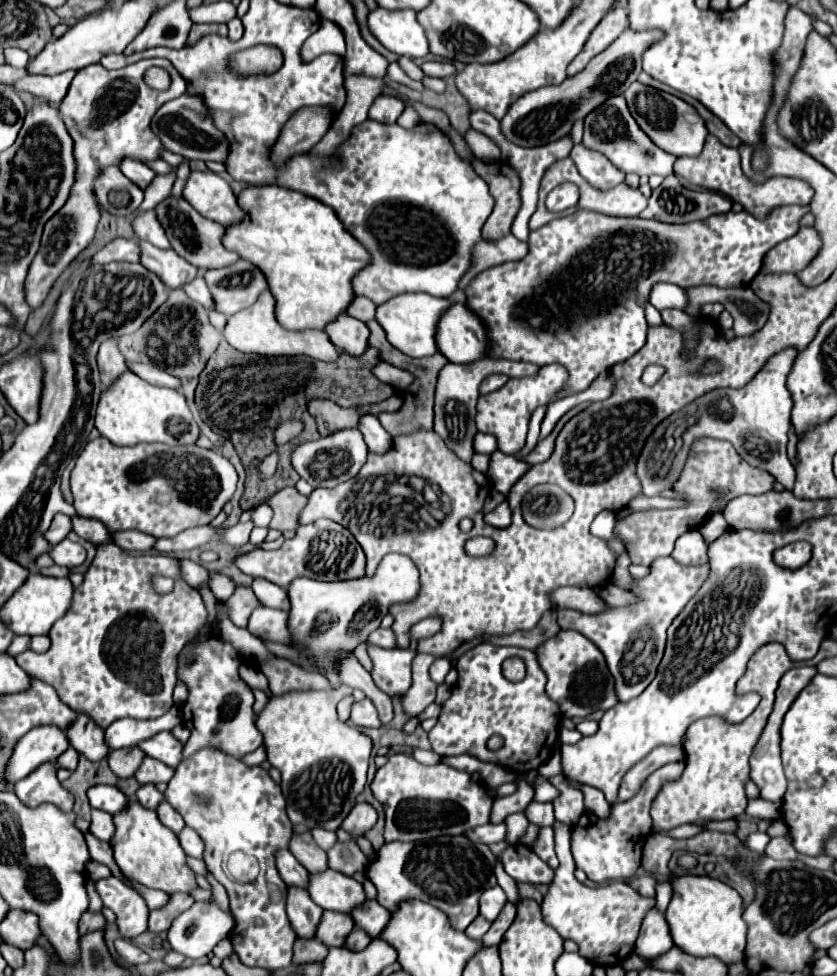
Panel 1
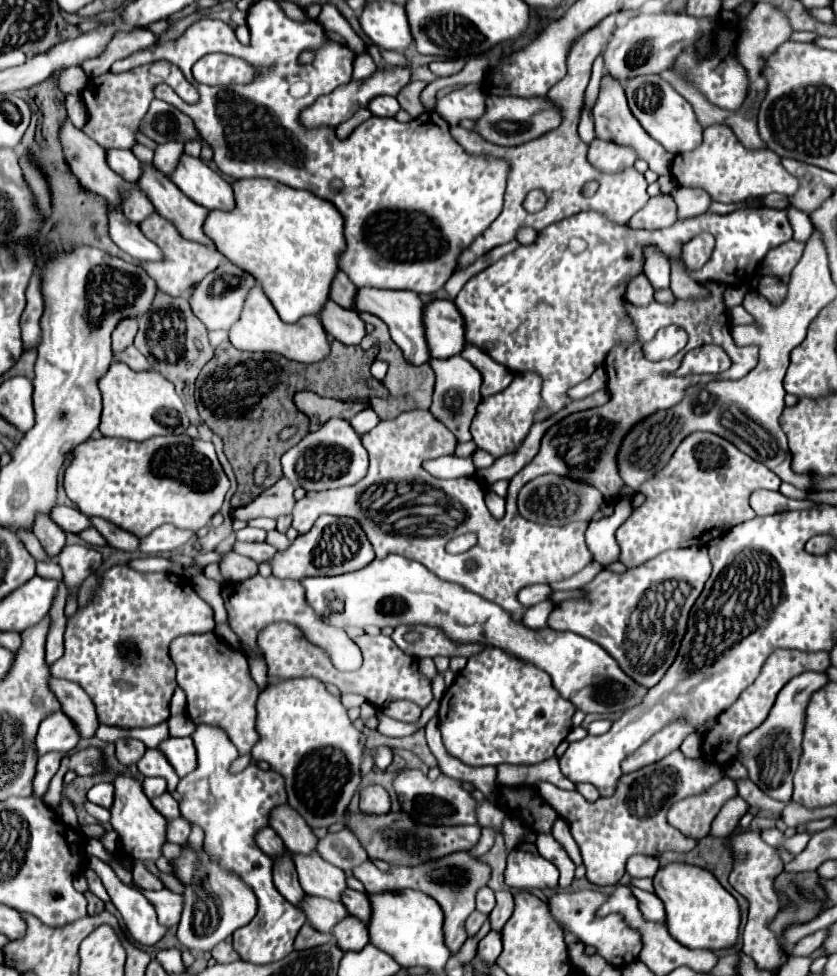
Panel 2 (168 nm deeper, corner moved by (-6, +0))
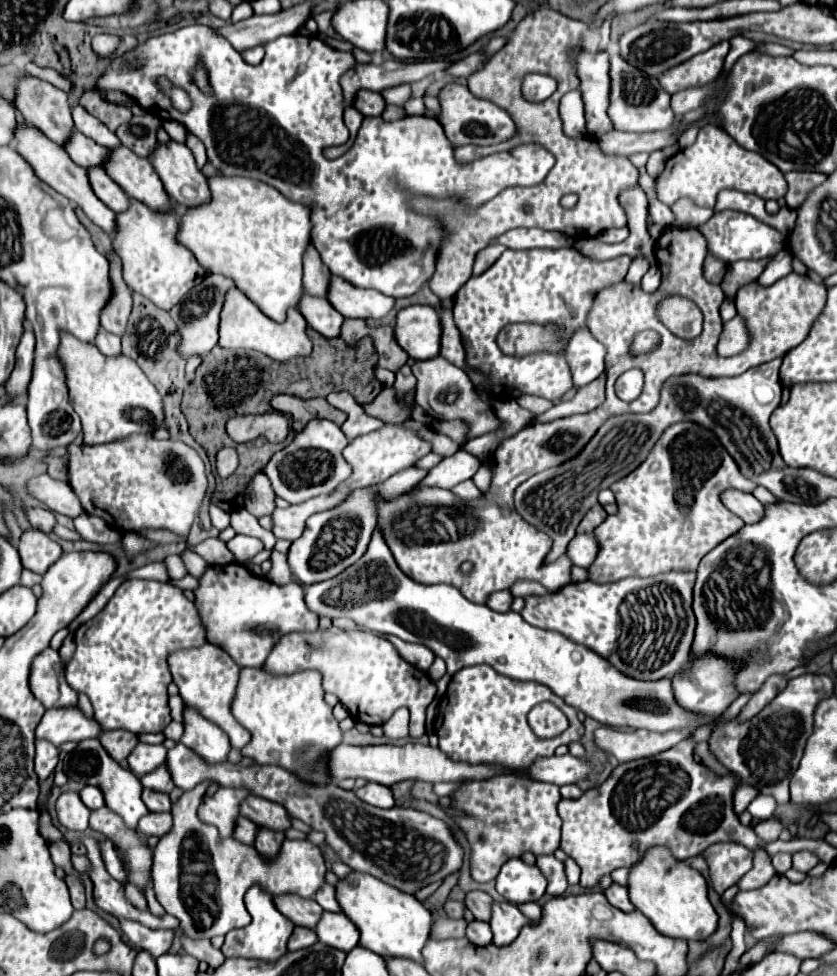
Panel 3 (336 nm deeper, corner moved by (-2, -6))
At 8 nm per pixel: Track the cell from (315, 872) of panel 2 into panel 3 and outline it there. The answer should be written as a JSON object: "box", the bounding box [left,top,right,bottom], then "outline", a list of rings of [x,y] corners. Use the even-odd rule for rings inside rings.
{"box":[150,781,326,939],"outline":[[[214,781],[198,783],[194,789],[184,791],[172,805],[174,829],[158,841],[150,873],[158,901],[166,913],[180,921],[180,931],[190,939],[212,939],[216,935],[226,935],[232,929],[250,925],[244,895],[254,883],[260,883],[272,895],[292,893],[304,899],[312,899],[314,893],[318,893],[318,889],[326,883],[324,857],[308,839],[286,839],[280,855],[270,863],[262,859],[254,847],[242,845],[234,837],[220,839],[218,829],[200,823],[196,809],[200,797],[210,785],[214,785]]]}

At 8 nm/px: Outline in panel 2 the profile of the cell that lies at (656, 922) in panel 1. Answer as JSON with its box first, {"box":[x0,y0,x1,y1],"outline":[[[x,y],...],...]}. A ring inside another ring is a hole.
{"box":[630,885,666,923],"outline":[[[630,885],[630,891],[632,891],[632,895],[638,899],[638,909],[642,911],[642,915],[644,915],[648,921],[664,923],[666,913],[664,913],[662,901],[660,901],[654,893],[650,893],[650,891],[642,891],[642,889],[632,887],[632,885]]]}

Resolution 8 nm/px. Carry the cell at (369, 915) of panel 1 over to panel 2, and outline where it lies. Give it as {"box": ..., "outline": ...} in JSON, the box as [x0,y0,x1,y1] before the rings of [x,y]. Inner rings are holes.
{"box":[340,889,370,923],"outline":[[[344,889],[340,901],[344,903],[344,907],[348,909],[350,915],[354,915],[360,921],[368,923],[368,919],[370,919],[370,901],[368,901],[366,893],[360,893],[360,891],[354,891],[354,889]]]}

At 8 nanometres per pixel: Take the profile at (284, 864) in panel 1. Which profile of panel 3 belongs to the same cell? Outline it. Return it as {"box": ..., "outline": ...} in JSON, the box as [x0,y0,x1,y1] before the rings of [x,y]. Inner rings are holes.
{"box":[234,817,258,845],"outline":[[[238,817],[236,829],[234,829],[234,837],[236,837],[240,843],[244,843],[244,845],[254,845],[256,833],[258,833],[258,827],[256,827],[250,819]]]}

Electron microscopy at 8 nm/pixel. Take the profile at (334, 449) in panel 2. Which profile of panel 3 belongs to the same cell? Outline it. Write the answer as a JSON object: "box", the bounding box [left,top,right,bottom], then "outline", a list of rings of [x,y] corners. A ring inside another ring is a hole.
{"box":[264,419,350,505],"outline":[[[314,419],[300,431],[290,445],[274,453],[264,473],[272,481],[274,493],[288,503],[296,505],[316,495],[330,495],[346,477],[350,477],[350,463],[342,457],[342,449],[348,445],[342,429],[326,419]]]}

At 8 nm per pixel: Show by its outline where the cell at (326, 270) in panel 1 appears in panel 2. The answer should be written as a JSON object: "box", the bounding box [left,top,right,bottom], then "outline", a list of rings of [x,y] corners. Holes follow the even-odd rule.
{"box":[204,179,346,323],"outline":[[[238,179],[232,183],[232,191],[236,207],[232,211],[210,211],[204,221],[204,233],[230,263],[254,275],[284,323],[296,323],[302,315],[318,315],[328,301],[330,283],[338,271],[338,253],[346,247],[342,235],[344,219],[338,209],[310,191],[292,189],[272,179]]]}

